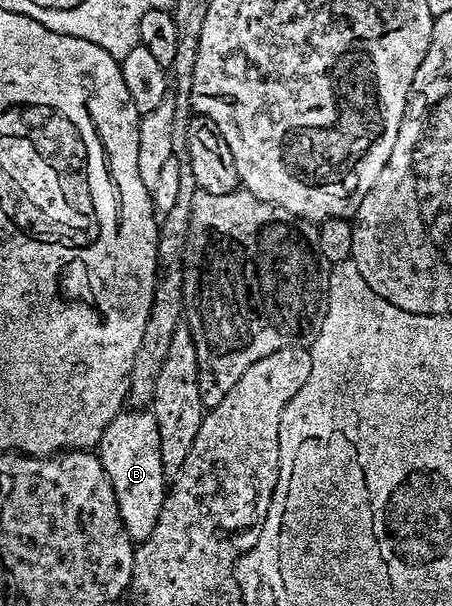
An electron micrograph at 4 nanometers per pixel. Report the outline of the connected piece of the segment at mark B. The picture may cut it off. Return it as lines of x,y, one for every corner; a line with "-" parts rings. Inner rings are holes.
123,410
108,422
96,455
112,482
124,530
135,542
147,540
156,530
160,510
166,501
168,477
160,462
160,430
150,410

